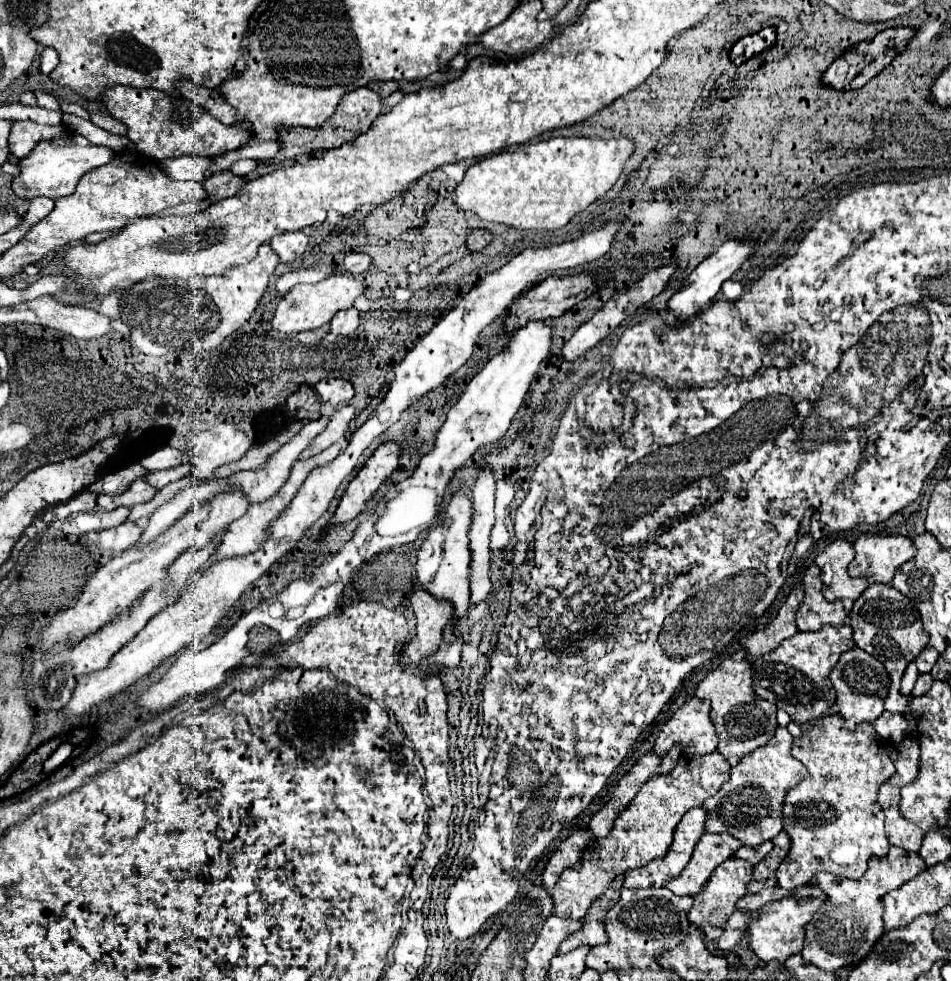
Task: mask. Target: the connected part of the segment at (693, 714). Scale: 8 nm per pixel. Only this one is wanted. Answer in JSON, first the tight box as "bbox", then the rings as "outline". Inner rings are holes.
{"bbox":[653,697,717,755],"outline":[[[689,697],[663,725],[653,749],[663,755],[673,745],[679,745],[685,755],[705,755],[717,749],[717,735],[709,719],[707,699]]]}

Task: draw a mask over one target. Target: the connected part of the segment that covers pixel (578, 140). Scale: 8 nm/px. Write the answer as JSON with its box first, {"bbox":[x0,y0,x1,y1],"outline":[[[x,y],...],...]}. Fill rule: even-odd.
{"bbox":[455,137,635,231],"outline":[[[553,137],[539,143],[529,143],[517,153],[501,153],[485,157],[469,167],[465,179],[455,189],[455,203],[473,211],[485,221],[503,223],[515,229],[541,229],[555,231],[565,227],[577,213],[585,211],[593,201],[603,197],[623,173],[625,161],[633,155],[635,143],[631,139],[593,139],[593,137]]]}

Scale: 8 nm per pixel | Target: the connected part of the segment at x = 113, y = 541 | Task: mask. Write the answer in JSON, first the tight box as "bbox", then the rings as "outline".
{"bbox":[99,521,143,555],"outline":[[[125,521],[119,527],[105,529],[105,531],[99,533],[99,549],[111,551],[111,555],[119,555],[125,549],[133,547],[139,541],[141,533],[143,533],[141,525],[131,523],[131,521]]]}

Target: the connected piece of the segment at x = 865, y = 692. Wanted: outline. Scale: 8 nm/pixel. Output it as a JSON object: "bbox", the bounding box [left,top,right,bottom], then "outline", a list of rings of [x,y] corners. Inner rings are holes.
{"bbox":[829,647,889,731],"outline":[[[853,647],[851,651],[843,653],[841,659],[837,661],[837,665],[833,667],[829,679],[831,679],[831,685],[837,695],[839,713],[845,719],[845,727],[849,731],[855,729],[863,721],[873,723],[883,713],[883,701],[889,691],[889,675],[887,675],[885,667],[867,651]]]}

